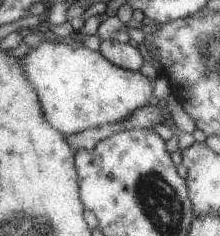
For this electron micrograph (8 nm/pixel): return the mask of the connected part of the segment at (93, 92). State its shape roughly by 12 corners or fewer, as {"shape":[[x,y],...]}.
{"shape":[[45,39],[20,61],[65,137],[122,121],[154,83]]}

